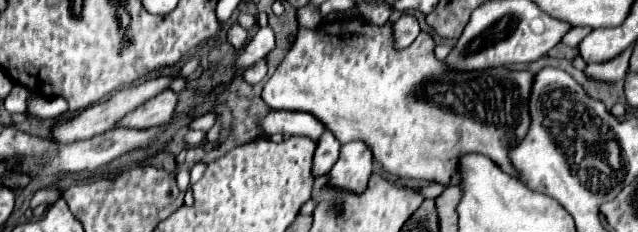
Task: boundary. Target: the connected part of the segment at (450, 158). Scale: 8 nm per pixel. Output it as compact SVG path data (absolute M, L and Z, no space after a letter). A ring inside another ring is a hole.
M359 16L323 22L313 30L299 28L295 44L263 86L261 98L273 110L309 112L341 144L351 140L365 142L383 170L399 178L459 186L459 162L467 154L483 154L497 162L503 172L519 178L519 172L509 158L509 150L525 138L531 126L529 96L533 74L511 72L507 68L461 72L439 62L433 50L435 42L425 32L419 34L409 48L397 50L391 22L375 26L371 22L363 22Z

